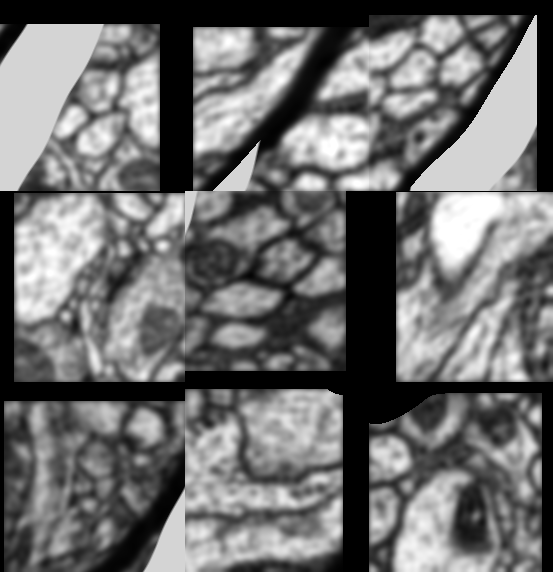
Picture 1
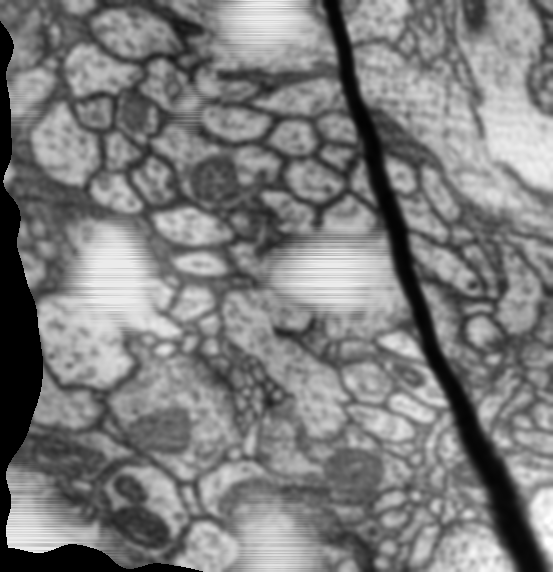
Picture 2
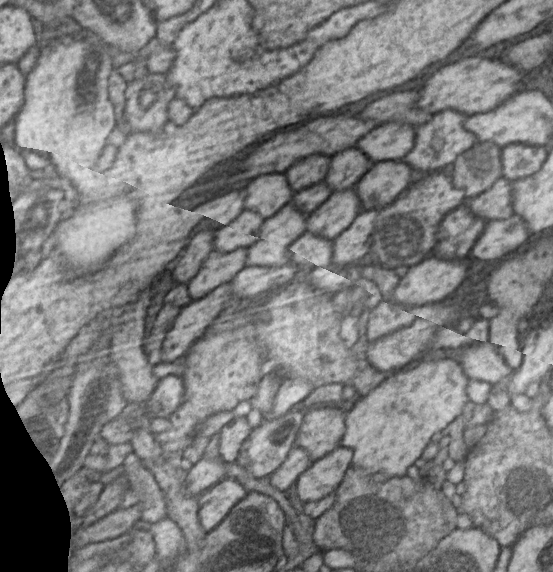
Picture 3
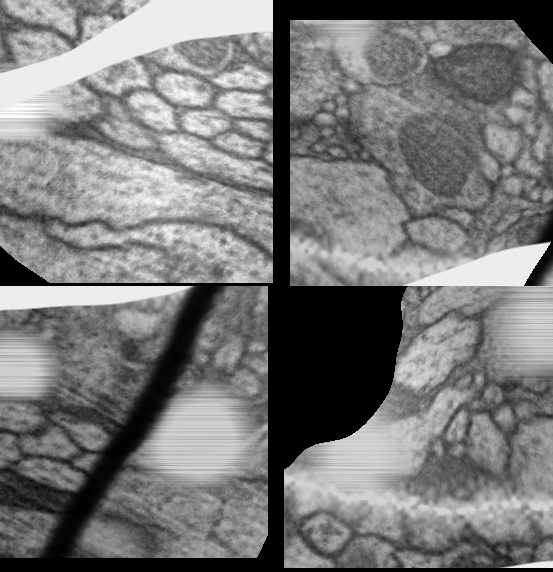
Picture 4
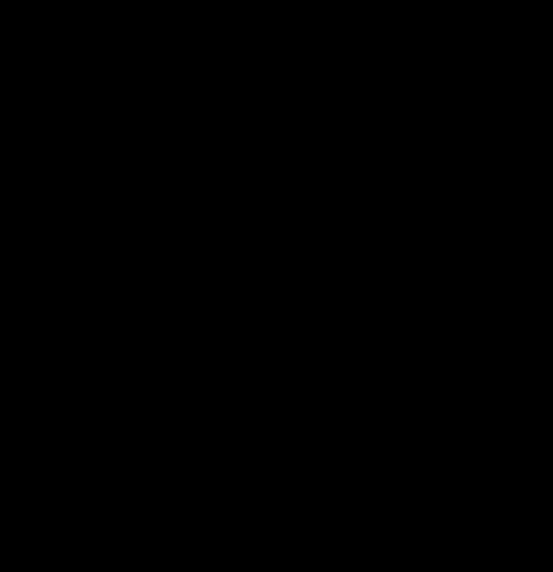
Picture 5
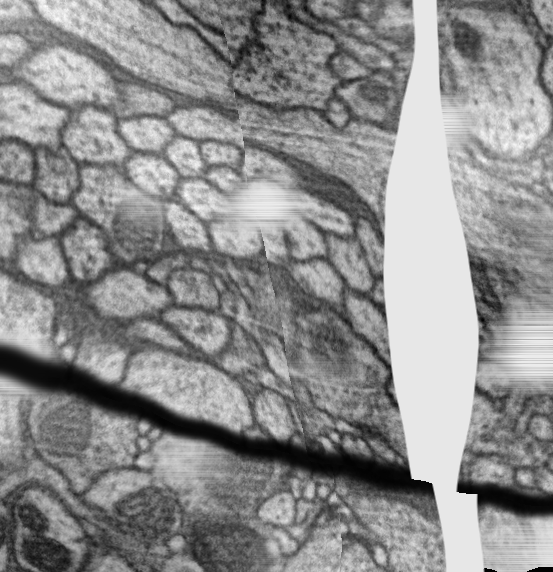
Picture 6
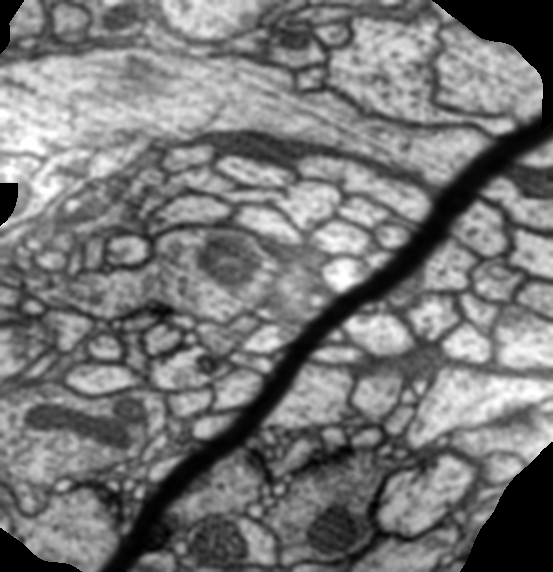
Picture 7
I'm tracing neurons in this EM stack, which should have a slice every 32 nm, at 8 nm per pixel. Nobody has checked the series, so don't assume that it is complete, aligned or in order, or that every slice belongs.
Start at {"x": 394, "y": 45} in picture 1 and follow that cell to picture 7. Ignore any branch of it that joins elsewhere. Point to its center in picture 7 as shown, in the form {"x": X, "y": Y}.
{"x": 245, "y": 172}

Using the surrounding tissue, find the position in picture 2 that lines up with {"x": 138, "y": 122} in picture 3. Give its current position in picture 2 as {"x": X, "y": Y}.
{"x": 437, "y": 44}

